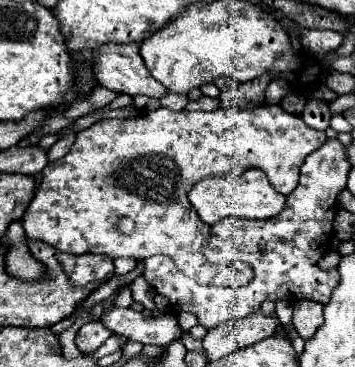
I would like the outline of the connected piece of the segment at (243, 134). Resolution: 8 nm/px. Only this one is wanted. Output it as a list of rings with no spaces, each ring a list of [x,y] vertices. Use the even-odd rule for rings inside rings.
[[[256,106],[256,108],[234,108],[234,110],[226,110],[226,108],[218,108],[218,110],[212,110],[212,112],[186,112],[186,110],[170,110],[170,108],[158,108],[158,110],[152,110],[152,112],[146,112],[140,114],[140,116],[134,116],[134,118],[124,118],[124,120],[100,120],[96,124],[92,124],[90,128],[82,130],[76,134],[76,142],[72,144],[70,152],[56,160],[56,162],[48,162],[46,168],[42,170],[43,178],[42,184],[38,186],[36,194],[28,206],[28,210],[24,212],[24,218],[22,218],[22,224],[24,224],[24,230],[26,230],[26,236],[30,240],[38,240],[38,242],[44,242],[44,244],[50,244],[54,248],[58,248],[60,252],[68,252],[68,254],[104,254],[104,256],[110,256],[110,258],[134,258],[134,260],[144,260],[144,258],[150,258],[154,254],[166,254],[170,256],[178,270],[182,274],[188,274],[192,280],[196,280],[198,284],[202,286],[244,286],[252,280],[252,268],[250,264],[246,262],[234,262],[234,264],[210,264],[204,254],[202,254],[202,248],[210,236],[210,226],[204,224],[196,210],[192,208],[192,204],[188,202],[188,192],[190,188],[194,186],[194,182],[198,180],[204,180],[204,178],[212,178],[212,176],[220,176],[220,174],[242,174],[244,170],[248,168],[260,168],[270,184],[274,186],[276,192],[280,194],[290,194],[296,186],[298,186],[298,176],[300,176],[300,166],[304,162],[304,158],[318,150],[322,144],[326,142],[326,134],[324,132],[318,132],[318,130],[312,130],[310,126],[304,124],[304,120],[296,114],[290,114],[286,110],[282,110],[280,106]]]

